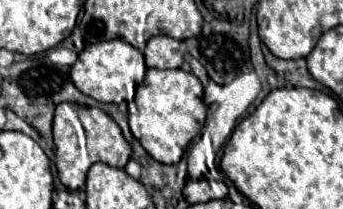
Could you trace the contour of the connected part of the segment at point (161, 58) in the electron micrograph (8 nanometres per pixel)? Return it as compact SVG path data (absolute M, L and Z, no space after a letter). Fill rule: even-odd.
M152 37L146 43L144 49L144 59L148 69L178 69L184 61L182 51L180 51L180 41L172 37Z

